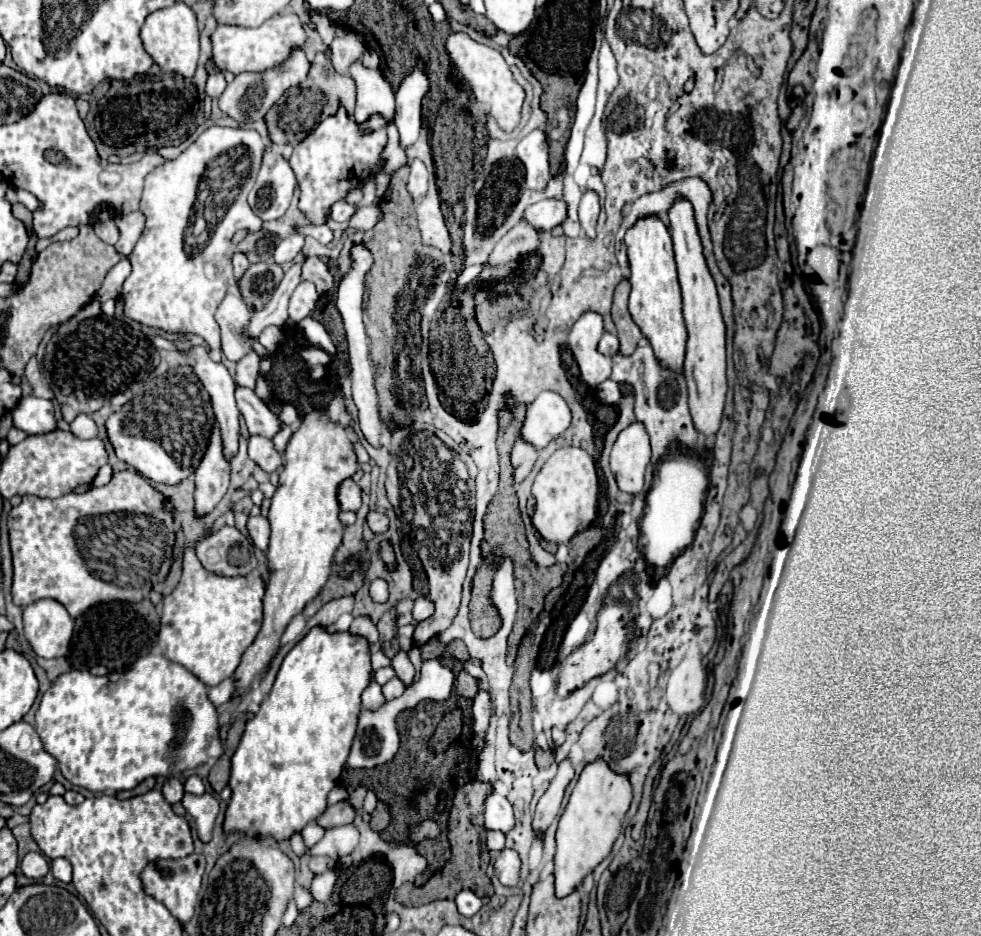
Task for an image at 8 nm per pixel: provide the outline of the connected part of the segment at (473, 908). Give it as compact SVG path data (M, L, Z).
M460 890L456 896L456 906L462 916L474 916L482 908L482 900L472 890Z

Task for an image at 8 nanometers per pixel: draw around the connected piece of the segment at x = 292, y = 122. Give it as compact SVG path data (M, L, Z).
M318 52L310 74L306 78L306 82L300 82L298 86L290 88L284 92L284 96L272 106L272 110L266 114L266 122L268 124L276 124L282 132L284 132L284 142L288 144L298 144L306 132L310 132L324 116L336 112L338 104L344 104L348 108L348 112L354 112L354 102L356 102L356 84L352 76L342 76L334 70L332 62Z

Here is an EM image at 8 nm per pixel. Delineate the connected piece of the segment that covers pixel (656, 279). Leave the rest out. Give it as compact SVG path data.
M648 214L638 218L632 228L628 228L624 236L624 244L628 248L630 260L630 314L632 320L640 326L642 334L648 338L654 348L656 358L662 366L672 368L674 372L682 372L684 362L684 346L686 346L686 328L680 312L680 284L676 280L676 264L672 256L672 238L668 226L662 222L658 214Z

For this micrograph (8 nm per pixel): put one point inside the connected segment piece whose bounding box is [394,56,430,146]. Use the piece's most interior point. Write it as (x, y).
(415, 86)

